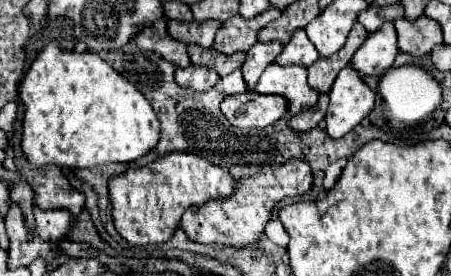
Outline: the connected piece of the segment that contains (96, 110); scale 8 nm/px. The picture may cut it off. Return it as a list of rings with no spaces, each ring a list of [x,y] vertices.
[[[56,39],[38,53],[22,83],[18,85],[18,91],[18,97],[24,105],[22,151],[32,165],[52,163],[58,167],[76,169],[96,167],[112,161],[136,161],[146,155],[160,139],[160,121],[156,119],[152,105],[128,79],[124,79],[96,53],[64,51]]]

